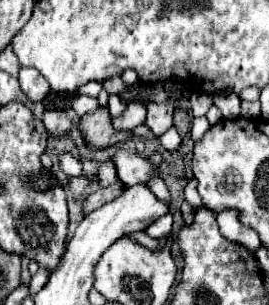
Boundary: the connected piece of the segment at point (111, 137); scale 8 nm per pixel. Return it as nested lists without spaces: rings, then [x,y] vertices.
[[[100,107],[94,113],[82,115],[80,117],[80,133],[82,133],[84,143],[92,149],[106,149],[106,147],[112,147],[130,137],[128,131],[122,133],[112,127],[112,117],[106,107]]]

